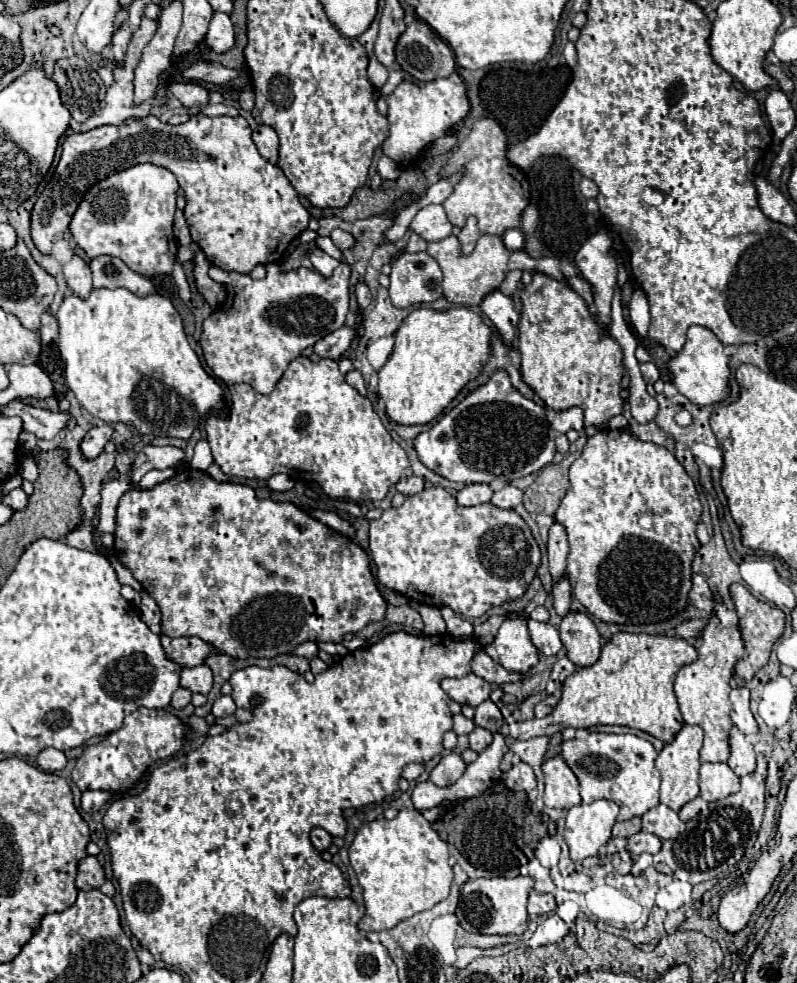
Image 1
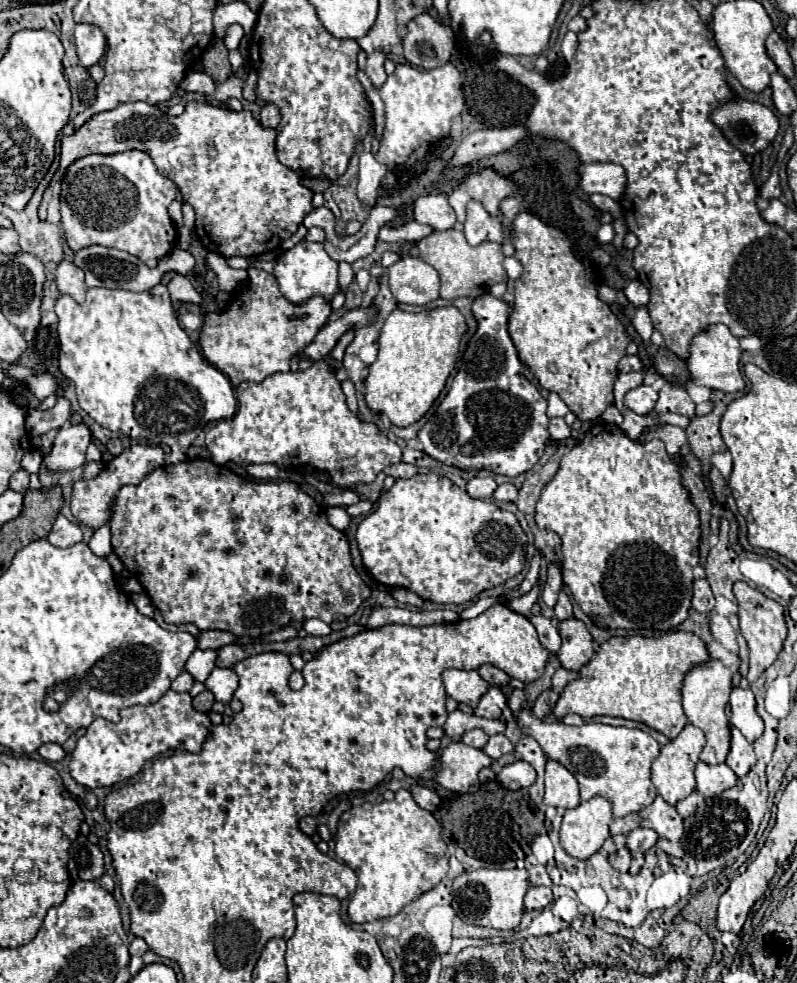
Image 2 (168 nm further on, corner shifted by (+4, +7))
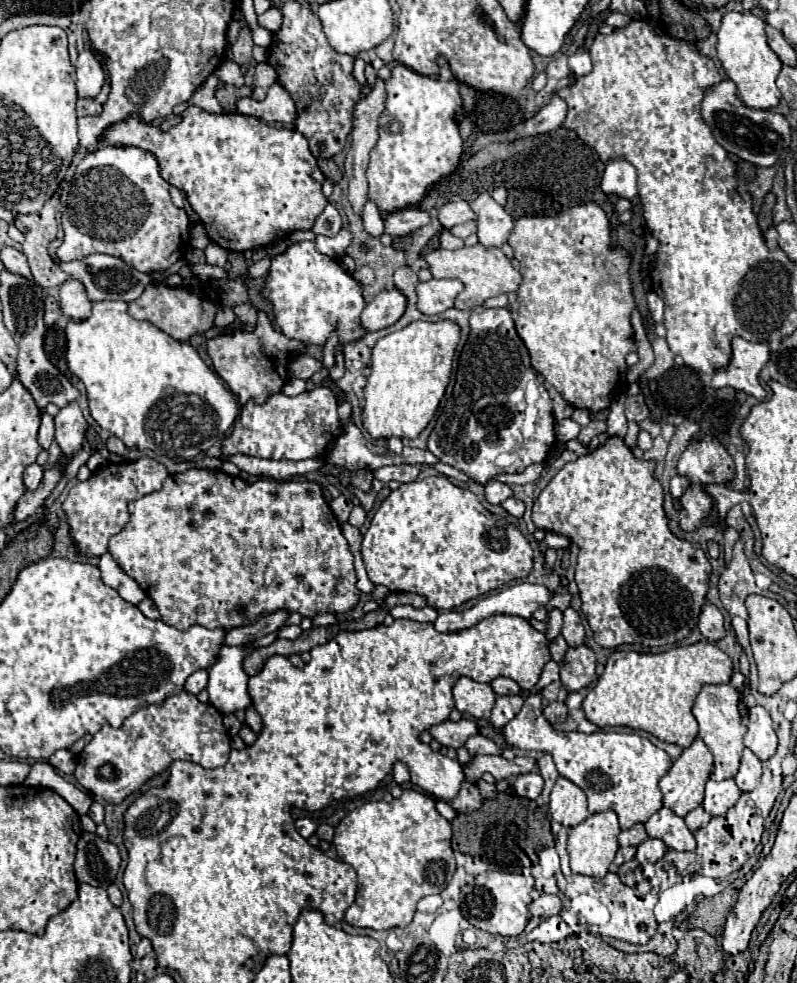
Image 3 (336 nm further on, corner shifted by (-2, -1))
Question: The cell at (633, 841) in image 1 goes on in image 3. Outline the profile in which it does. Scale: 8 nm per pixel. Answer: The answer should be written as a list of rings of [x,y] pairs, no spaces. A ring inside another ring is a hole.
[[[646,839],[644,843],[638,845],[638,853],[636,859],[638,863],[656,863],[658,859],[662,859],[662,855],[666,853],[666,845],[662,845],[662,841],[658,839]]]

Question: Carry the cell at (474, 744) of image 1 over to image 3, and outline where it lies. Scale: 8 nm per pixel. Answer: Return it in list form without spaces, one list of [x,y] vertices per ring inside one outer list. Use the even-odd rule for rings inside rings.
[[[474,735],[474,737],[470,737],[470,739],[466,741],[466,749],[468,749],[470,755],[498,755],[498,753],[500,753],[498,745],[496,745],[492,739],[484,737],[484,735]]]

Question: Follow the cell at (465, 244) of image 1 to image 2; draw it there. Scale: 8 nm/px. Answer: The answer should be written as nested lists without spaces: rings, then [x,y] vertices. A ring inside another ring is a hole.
[[[468,201],[464,235],[470,245],[480,245],[484,241],[502,243],[504,241],[502,219],[496,215],[490,215],[480,201]]]

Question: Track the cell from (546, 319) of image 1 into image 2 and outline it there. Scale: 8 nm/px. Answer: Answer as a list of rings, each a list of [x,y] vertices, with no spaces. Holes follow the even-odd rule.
[[[520,213],[516,215],[516,219],[512,221],[512,245],[514,245],[514,257],[522,263],[524,271],[522,275],[516,279],[516,285],[514,285],[514,311],[510,313],[510,319],[508,319],[508,333],[516,345],[516,351],[518,351],[518,357],[528,365],[528,369],[534,373],[534,377],[540,381],[540,385],[548,391],[556,391],[562,401],[568,405],[568,409],[580,419],[580,421],[592,421],[592,419],[598,419],[604,409],[614,401],[614,395],[612,395],[612,389],[614,389],[614,381],[618,377],[618,361],[626,355],[626,345],[630,343],[630,337],[626,335],[626,329],[624,325],[618,321],[618,317],[612,313],[610,305],[604,303],[602,299],[598,299],[598,284],[600,282],[599,273],[594,273],[594,269],[588,267],[574,255],[572,251],[572,229],[558,229],[558,227],[550,227],[546,225],[544,221],[540,221],[538,217],[530,215],[530,213]]]

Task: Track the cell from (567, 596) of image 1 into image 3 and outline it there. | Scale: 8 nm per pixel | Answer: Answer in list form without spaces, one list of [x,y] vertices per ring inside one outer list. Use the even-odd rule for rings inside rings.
[[[568,607],[564,611],[564,625],[562,625],[562,635],[568,641],[570,647],[576,647],[580,643],[584,643],[584,627],[582,627],[582,619],[580,615]]]

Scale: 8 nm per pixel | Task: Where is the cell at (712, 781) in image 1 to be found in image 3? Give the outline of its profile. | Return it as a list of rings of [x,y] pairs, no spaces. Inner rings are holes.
[[[708,779],[706,783],[706,795],[704,795],[704,809],[710,815],[722,815],[726,813],[740,797],[740,789],[734,779],[724,779],[724,781],[714,781]]]

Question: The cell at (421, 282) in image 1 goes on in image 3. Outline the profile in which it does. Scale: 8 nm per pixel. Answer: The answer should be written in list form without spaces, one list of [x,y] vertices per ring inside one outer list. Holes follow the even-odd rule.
[[[430,279],[416,283],[416,307],[424,315],[438,315],[454,305],[454,297],[462,291],[462,283],[454,279]]]

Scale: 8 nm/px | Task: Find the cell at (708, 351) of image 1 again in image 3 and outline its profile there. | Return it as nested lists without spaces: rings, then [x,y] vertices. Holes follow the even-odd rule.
[[[734,337],[730,363],[726,367],[716,369],[711,387],[715,390],[720,387],[732,387],[762,401],[766,397],[766,391],[758,383],[758,373],[768,363],[768,359],[770,359],[768,345],[750,343],[742,337]]]

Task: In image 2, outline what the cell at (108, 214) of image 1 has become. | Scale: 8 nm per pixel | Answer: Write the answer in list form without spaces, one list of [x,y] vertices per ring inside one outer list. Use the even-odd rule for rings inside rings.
[[[132,149],[114,155],[90,153],[88,157],[80,157],[66,169],[60,193],[60,213],[66,243],[72,251],[90,245],[114,247],[130,255],[136,255],[148,267],[156,267],[158,261],[176,247],[176,227],[168,215],[168,205],[174,201],[176,193],[178,187],[168,177],[158,173],[156,165],[144,151]]]

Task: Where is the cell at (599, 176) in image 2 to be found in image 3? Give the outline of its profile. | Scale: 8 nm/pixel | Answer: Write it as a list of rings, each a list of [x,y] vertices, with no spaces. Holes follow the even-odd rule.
[[[614,159],[606,165],[602,173],[602,193],[604,195],[616,195],[618,199],[628,199],[632,201],[638,191],[636,191],[636,169],[622,159]]]

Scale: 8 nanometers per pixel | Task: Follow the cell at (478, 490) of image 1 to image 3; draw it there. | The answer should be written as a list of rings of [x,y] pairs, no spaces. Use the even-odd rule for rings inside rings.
[[[494,481],[494,483],[488,483],[486,485],[486,501],[488,503],[502,503],[510,495],[512,495],[512,491],[510,491],[510,487],[506,483]]]

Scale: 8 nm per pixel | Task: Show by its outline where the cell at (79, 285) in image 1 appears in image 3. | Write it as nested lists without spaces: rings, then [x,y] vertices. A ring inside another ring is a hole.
[[[68,279],[60,285],[60,307],[68,319],[86,319],[90,315],[90,299],[80,281]]]

